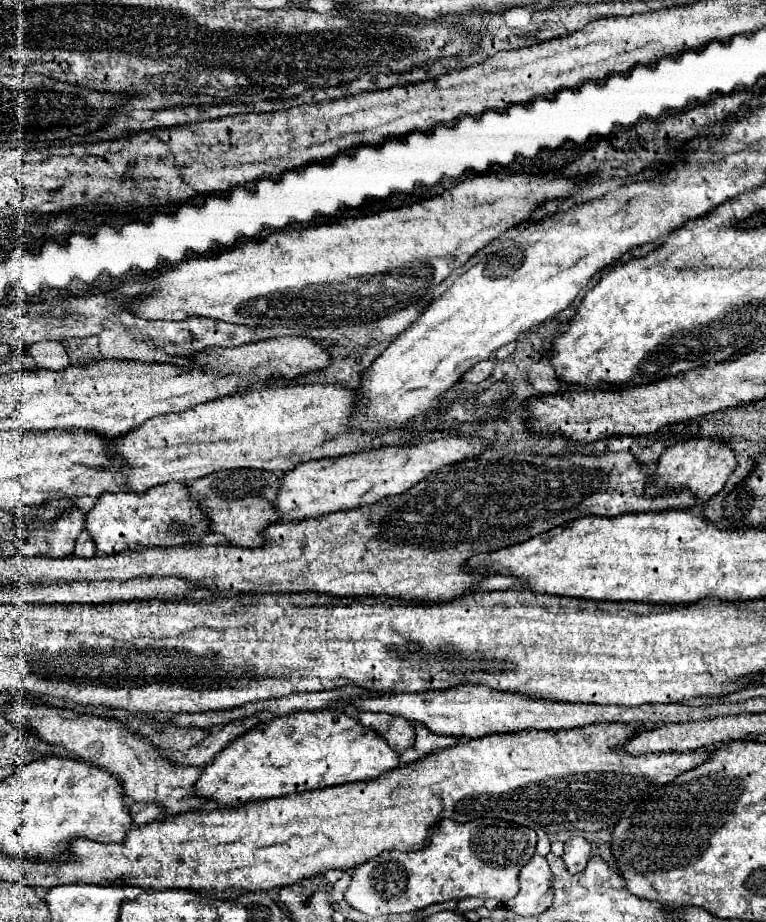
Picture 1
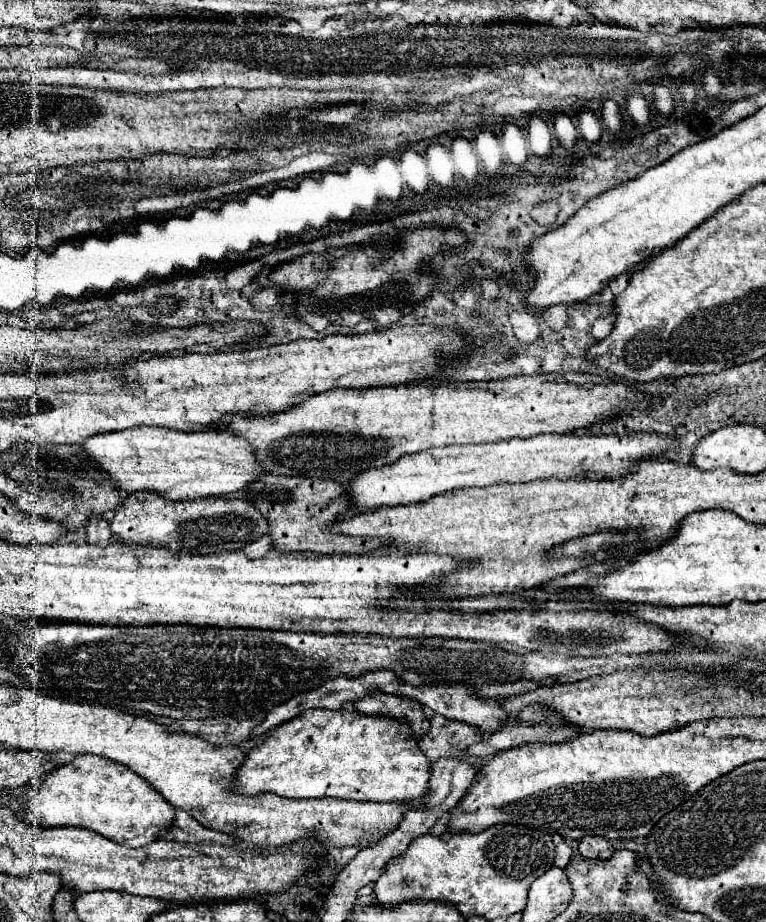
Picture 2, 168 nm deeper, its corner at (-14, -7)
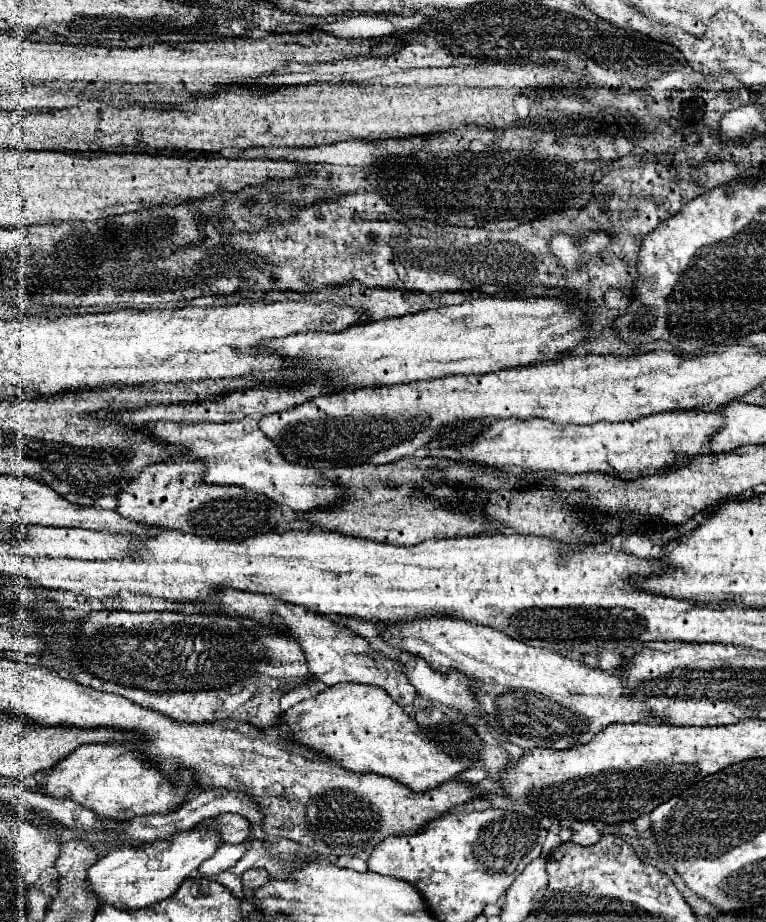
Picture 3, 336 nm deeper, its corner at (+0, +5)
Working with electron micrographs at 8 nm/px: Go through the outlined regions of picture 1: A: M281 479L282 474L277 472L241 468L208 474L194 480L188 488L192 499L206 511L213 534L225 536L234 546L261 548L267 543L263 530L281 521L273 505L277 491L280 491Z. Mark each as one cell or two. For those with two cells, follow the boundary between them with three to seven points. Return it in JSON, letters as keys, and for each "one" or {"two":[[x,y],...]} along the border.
{"A":"one"}

